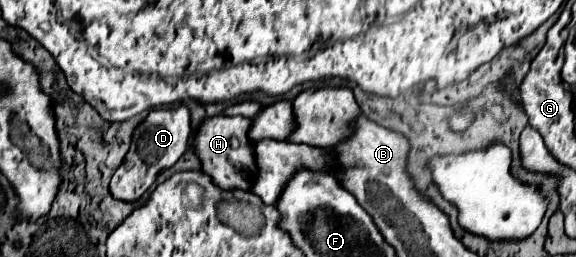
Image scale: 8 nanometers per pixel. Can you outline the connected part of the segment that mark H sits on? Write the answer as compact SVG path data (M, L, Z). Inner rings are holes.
M212 117L206 119L196 135L194 147L198 151L198 157L202 161L202 171L208 173L224 191L250 191L256 175L256 153L254 143L248 137L248 131L252 127L252 119L248 117Z

